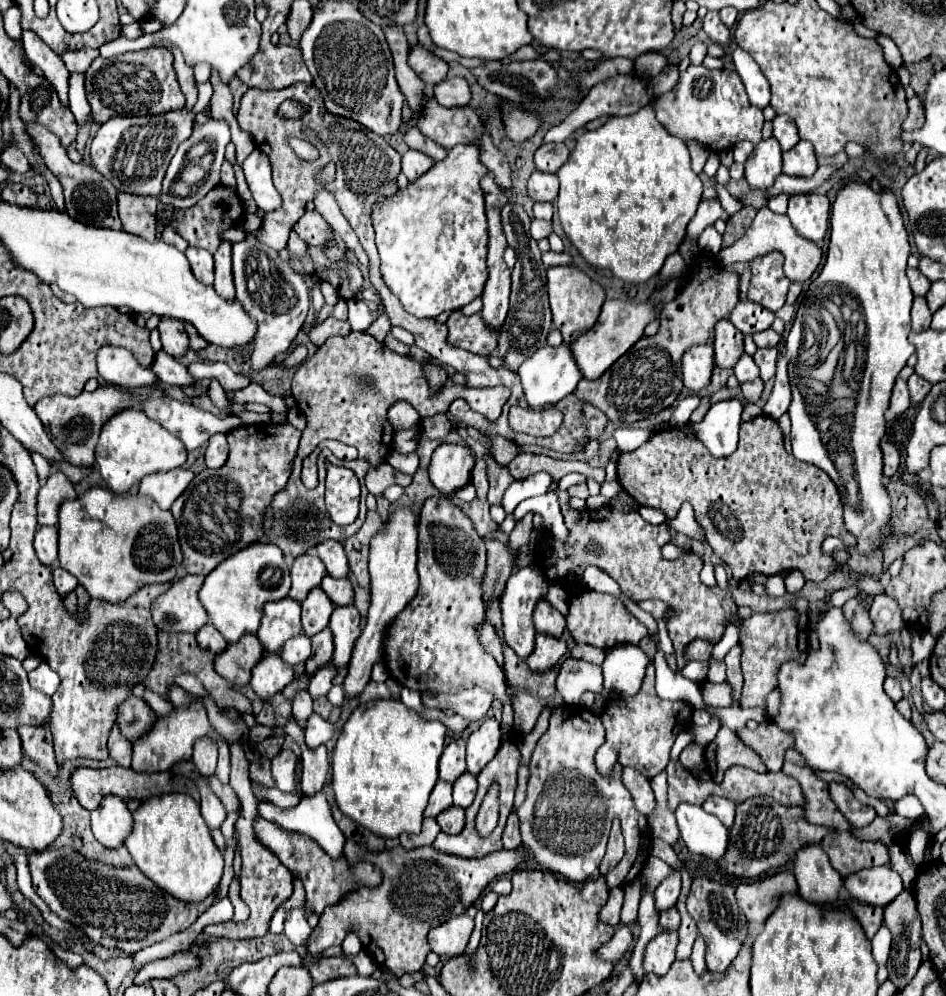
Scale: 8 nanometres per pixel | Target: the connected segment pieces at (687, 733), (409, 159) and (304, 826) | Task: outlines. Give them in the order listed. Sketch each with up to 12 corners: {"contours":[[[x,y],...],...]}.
{"contours":[[[684,730],[676,736],[670,758],[694,742],[694,730]],[[416,150],[402,154],[402,172],[412,182],[434,160]],[[326,792],[282,810],[258,802],[260,818],[316,840],[330,856],[346,838]]]}

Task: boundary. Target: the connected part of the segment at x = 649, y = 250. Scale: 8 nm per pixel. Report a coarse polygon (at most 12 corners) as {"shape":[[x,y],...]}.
{"shape":[[644,106],[576,140],[558,216],[594,268],[640,284],[702,182]]}

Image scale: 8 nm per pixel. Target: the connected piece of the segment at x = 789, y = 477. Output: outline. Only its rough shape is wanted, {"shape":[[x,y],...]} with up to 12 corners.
{"shape":[[770,416],[712,458],[688,428],[620,454],[640,506],[694,506],[738,582],[822,582],[860,556],[836,484],[784,450]]}

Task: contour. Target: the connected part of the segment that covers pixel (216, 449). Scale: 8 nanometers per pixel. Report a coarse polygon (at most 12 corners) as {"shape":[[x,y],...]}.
{"shape":[[214,434],[206,448],[206,466],[222,468],[228,458],[226,434]]}

